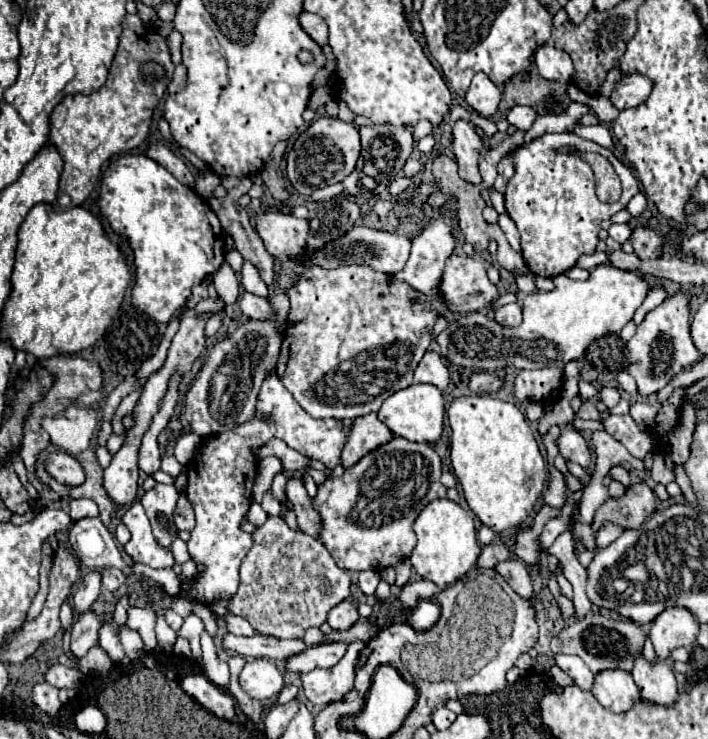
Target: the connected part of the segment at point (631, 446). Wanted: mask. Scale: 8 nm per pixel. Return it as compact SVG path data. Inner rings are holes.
M630 414L623 415L610 415L605 422L603 422L605 430L617 440L621 442L629 454L633 458L639 458L643 460L647 454L653 454L655 452L655 436L653 432L647 432L647 430L641 430L635 420L631 418Z

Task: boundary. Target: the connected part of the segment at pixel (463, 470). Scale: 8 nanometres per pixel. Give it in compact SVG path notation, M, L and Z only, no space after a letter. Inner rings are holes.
M471 394L471 396L461 396L453 400L447 410L447 416L451 424L453 470L473 514L493 532L505 532L509 528L517 528L523 522L527 522L529 514L535 508L535 502L543 492L547 470L545 470L543 456L539 452L539 446L533 438L531 426L527 424L527 418L523 416L523 412L513 402L503 402L487 394Z

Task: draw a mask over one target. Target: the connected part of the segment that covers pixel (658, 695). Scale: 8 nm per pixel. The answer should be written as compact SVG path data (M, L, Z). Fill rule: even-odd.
M643 656L637 658L633 666L633 680L641 692L643 700L655 702L655 704L673 704L677 696L677 680L673 676L671 666L667 662L657 660L649 664Z

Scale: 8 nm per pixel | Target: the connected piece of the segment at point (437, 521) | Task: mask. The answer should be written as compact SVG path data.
M449 498L433 500L421 510L421 514L415 520L415 534L417 546L409 556L413 568L421 578L431 580L443 588L463 578L475 566L481 554L481 544L477 542L473 516L467 510L463 510L457 502L451 502Z

